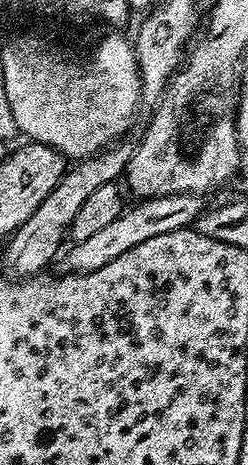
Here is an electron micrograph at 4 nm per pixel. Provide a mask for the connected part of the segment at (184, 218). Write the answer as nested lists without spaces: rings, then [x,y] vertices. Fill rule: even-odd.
[[[168,194],[158,198],[139,200],[133,204],[134,207],[129,206],[123,210],[115,221],[88,237],[87,240],[78,243],[68,241],[62,244],[55,255],[57,270],[63,274],[95,272],[96,269],[103,268],[108,261],[115,260],[128,249],[135,248],[136,245],[148,241],[151,237],[185,230],[197,222],[198,216],[205,210],[206,205],[202,201],[201,196],[194,194]]]

